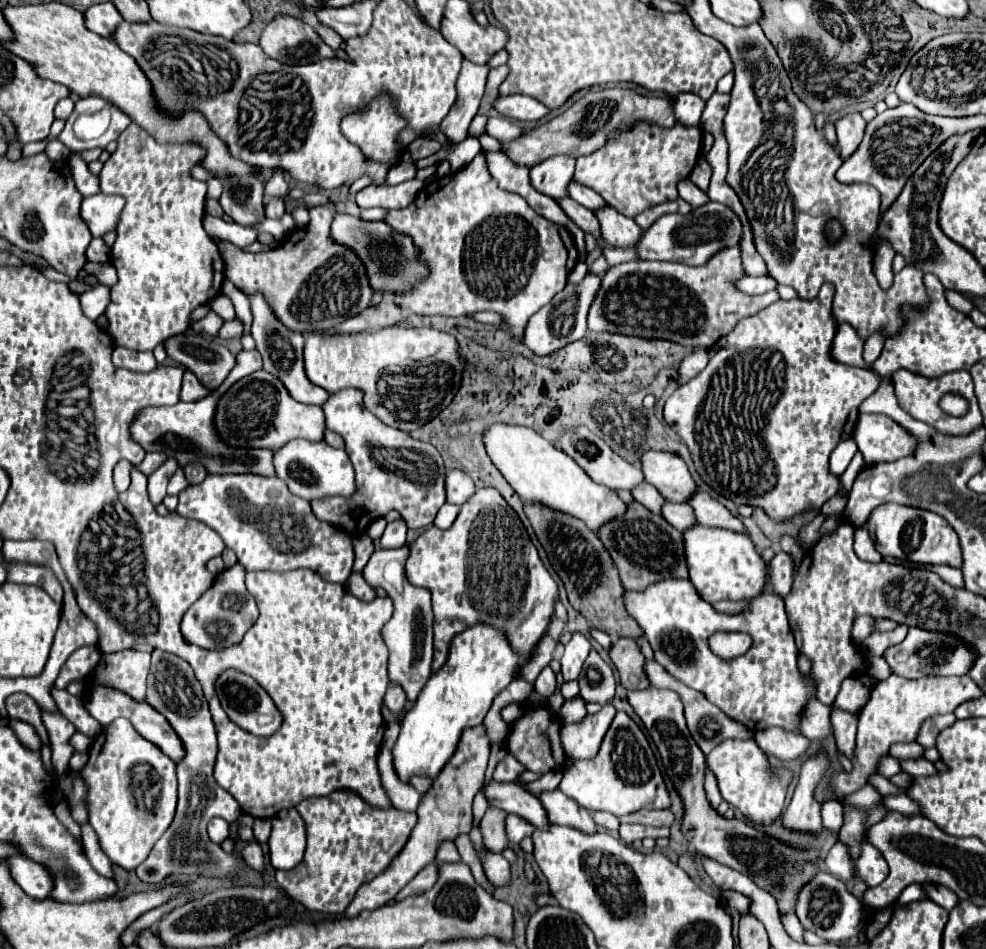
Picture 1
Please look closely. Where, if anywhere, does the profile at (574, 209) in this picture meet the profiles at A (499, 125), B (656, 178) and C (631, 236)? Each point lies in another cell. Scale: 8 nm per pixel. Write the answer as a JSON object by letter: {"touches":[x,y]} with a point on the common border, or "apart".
{"A":"apart","B":"apart","C":{"touches":[598,223]}}

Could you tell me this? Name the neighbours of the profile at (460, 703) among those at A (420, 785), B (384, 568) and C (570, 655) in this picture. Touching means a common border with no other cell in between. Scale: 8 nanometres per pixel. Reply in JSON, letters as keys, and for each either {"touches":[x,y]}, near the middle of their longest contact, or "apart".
{"A":{"touches":[420,774]},"B":{"touches":[421,689]},"C":"apart"}

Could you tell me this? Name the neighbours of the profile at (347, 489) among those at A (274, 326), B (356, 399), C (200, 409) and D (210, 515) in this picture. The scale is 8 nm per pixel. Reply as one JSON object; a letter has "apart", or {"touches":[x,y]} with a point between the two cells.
{"A":"apart","B":{"touches":[354,479]},"C":{"touches":[273,464]},"D":{"touches":[291,491]}}

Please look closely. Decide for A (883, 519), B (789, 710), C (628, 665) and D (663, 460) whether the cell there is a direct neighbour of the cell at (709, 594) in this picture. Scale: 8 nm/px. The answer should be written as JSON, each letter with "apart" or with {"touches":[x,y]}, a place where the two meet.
{"A":"apart","B":{"touches":[698,592]},"C":"apart","D":"apart"}

